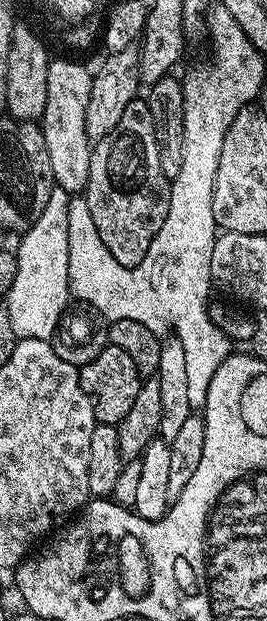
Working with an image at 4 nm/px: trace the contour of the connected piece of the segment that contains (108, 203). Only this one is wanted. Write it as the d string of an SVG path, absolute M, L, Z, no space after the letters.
M136 99L125 107L117 123L94 142L85 190L87 210L93 219L99 241L117 263L139 265L149 251L149 243L161 231L169 211L168 189L161 187L166 176L161 171L160 138L146 100Z

